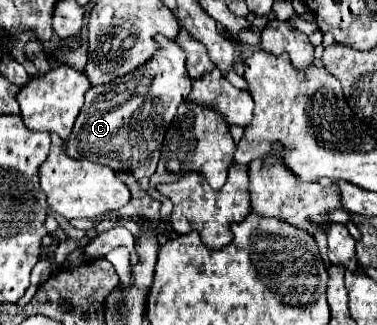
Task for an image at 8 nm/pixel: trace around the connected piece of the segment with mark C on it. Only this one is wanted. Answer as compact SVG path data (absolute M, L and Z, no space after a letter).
M158 36L156 42L160 44L160 50L150 62L116 82L92 86L88 90L74 130L66 140L66 152L72 158L108 164L114 172L128 172L138 180L154 174L164 134L176 116L180 102L192 90L192 80L184 66L186 56L180 46L162 36Z

